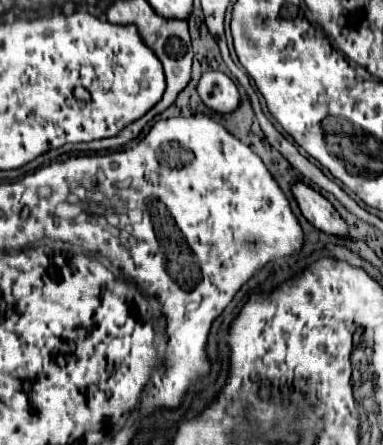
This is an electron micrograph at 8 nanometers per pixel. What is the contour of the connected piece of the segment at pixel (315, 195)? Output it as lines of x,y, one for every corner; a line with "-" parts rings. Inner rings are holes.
303,182
291,184
291,194
297,200
301,214
319,230
327,234
337,234
337,236
347,236
347,224
341,220
341,216
335,212
335,208
329,204
327,198
323,198
317,190
311,186
305,186

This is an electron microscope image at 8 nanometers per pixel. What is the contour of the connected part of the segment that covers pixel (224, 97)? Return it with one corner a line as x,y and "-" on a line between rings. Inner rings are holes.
205,72
199,80
197,92
201,100
215,112
227,114
239,106
239,92
235,82
223,72

